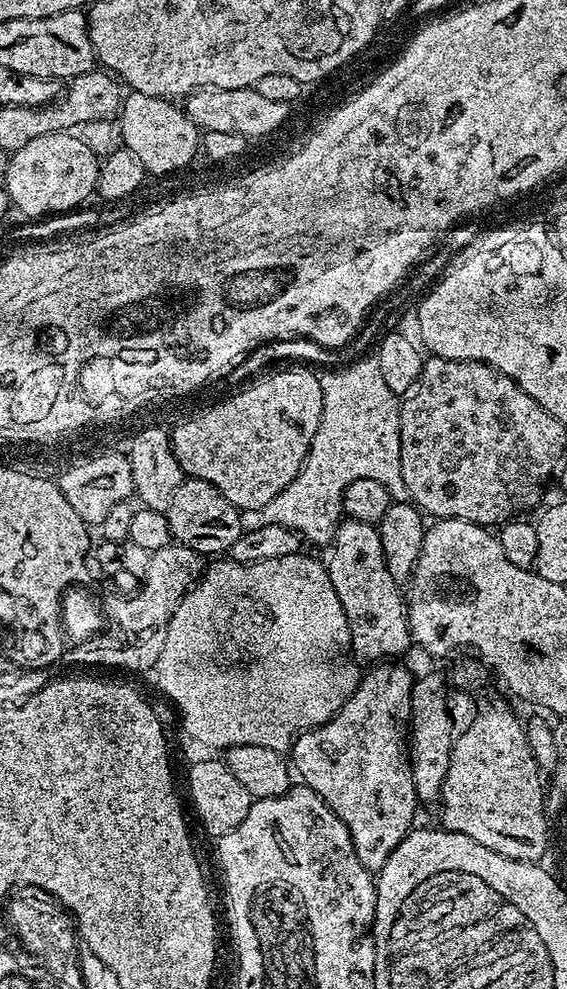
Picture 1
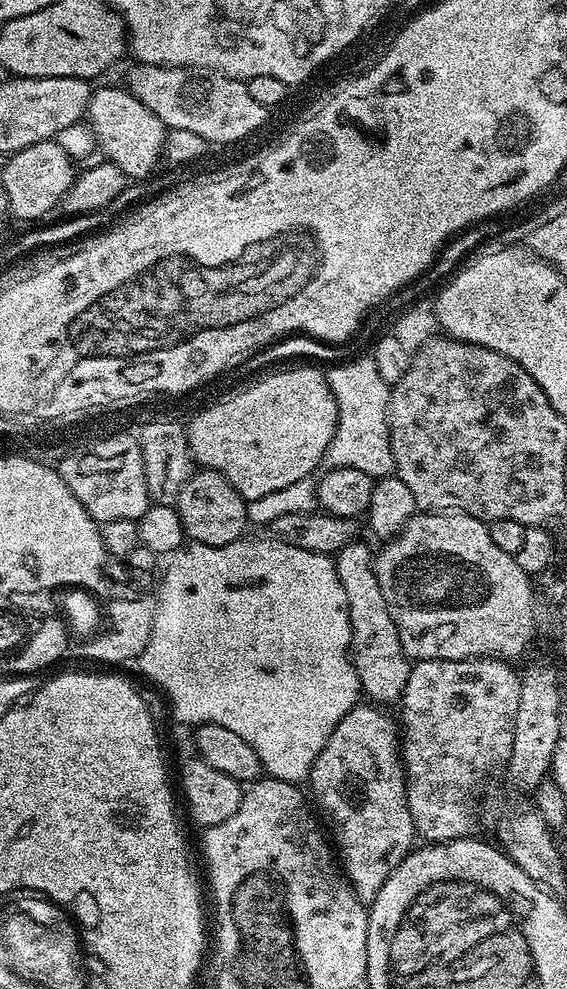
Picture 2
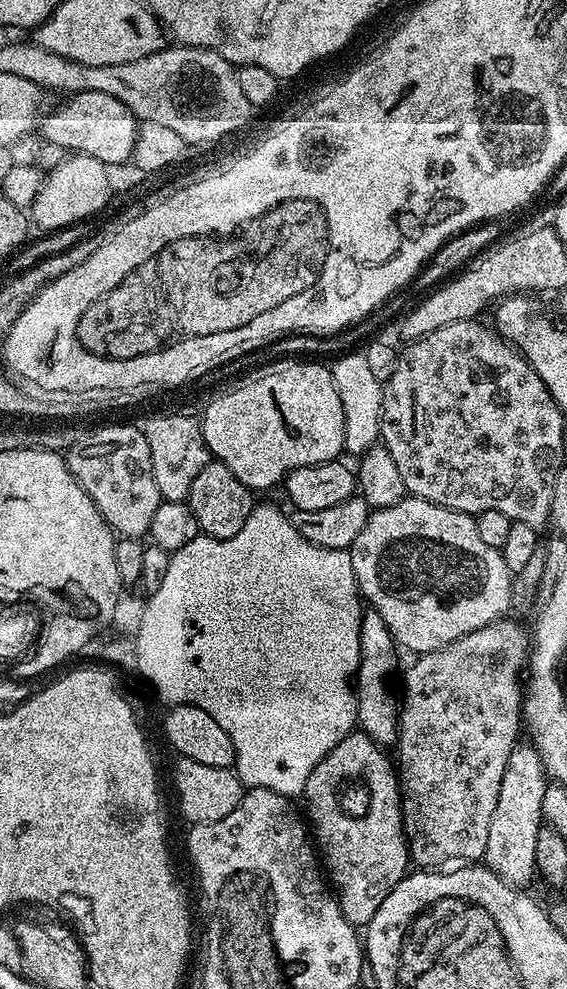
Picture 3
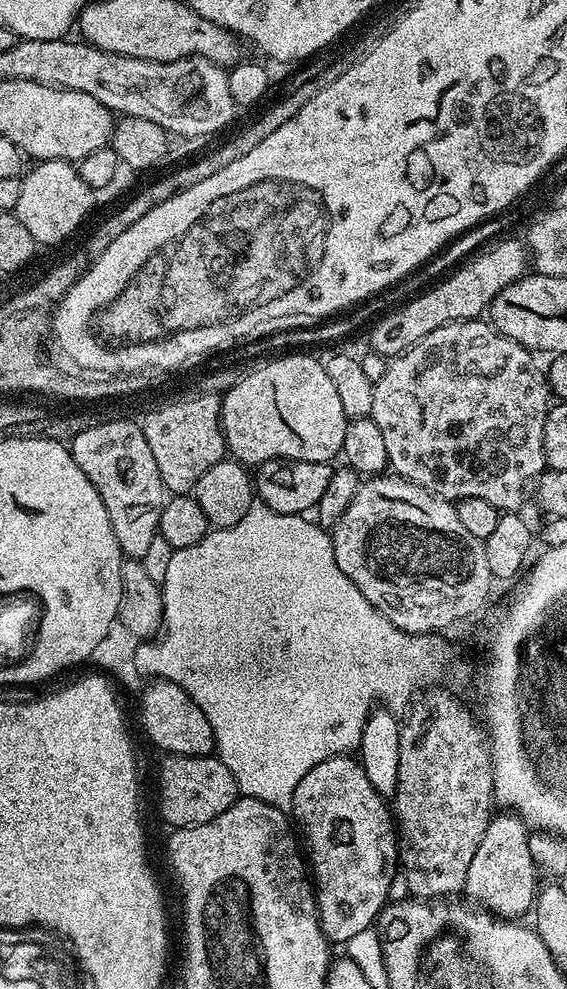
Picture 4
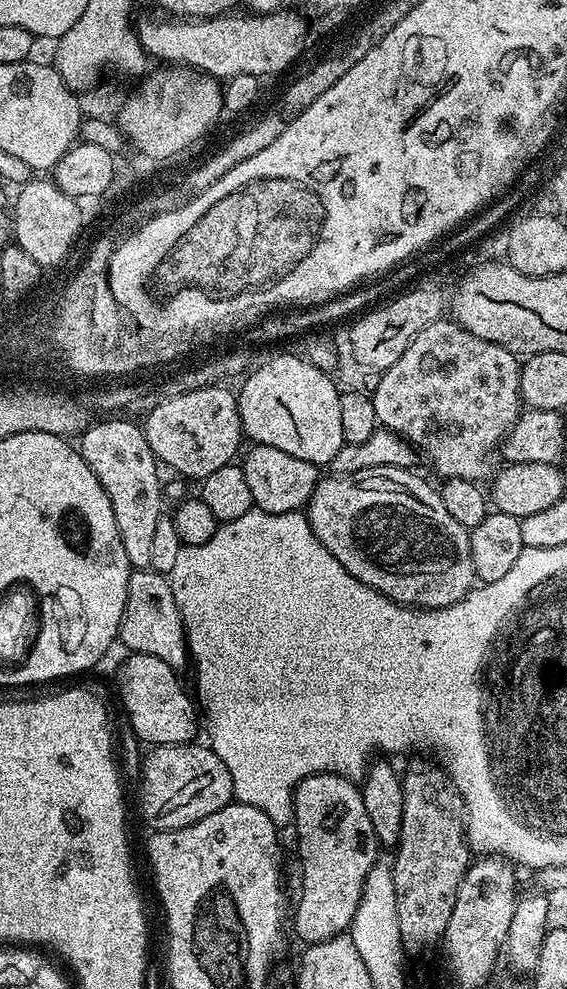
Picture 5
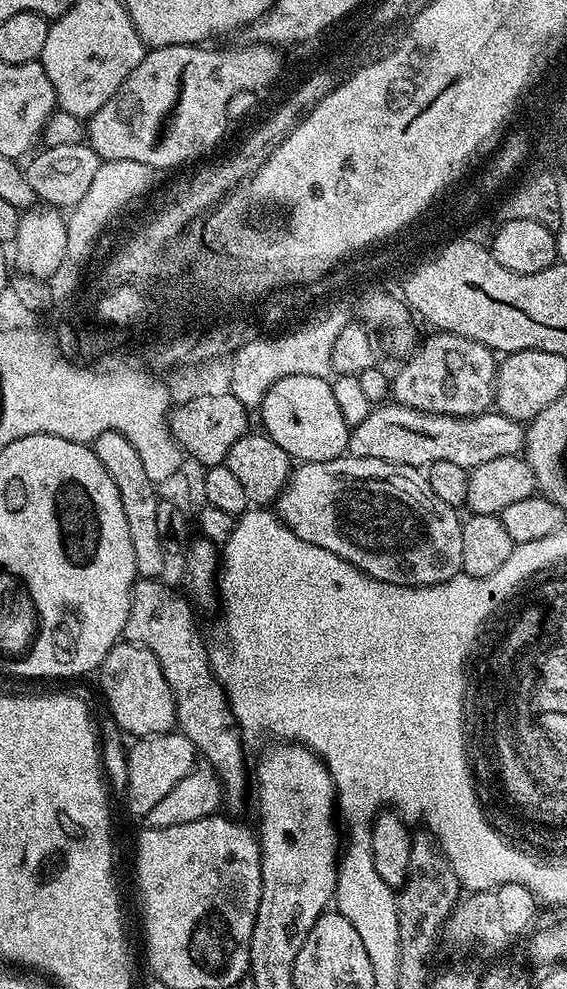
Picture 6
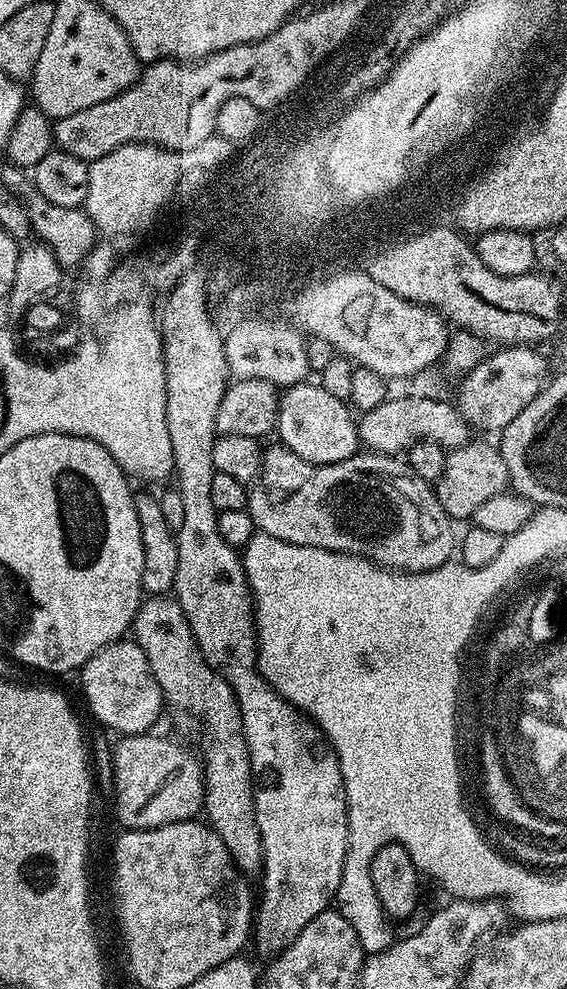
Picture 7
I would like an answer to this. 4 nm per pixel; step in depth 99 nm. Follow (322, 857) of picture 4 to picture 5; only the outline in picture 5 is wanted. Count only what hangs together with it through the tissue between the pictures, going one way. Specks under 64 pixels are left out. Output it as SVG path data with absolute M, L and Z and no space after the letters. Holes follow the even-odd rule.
M318 772L304 777L293 791L290 816L300 839L300 901L296 904L296 917L293 920L291 917L291 927L292 924L296 927L296 936L304 940L305 945L343 936L351 929L364 883L377 867L376 859L382 851L380 839L374 834L374 825L366 814L366 802L362 802L357 781L333 772Z

